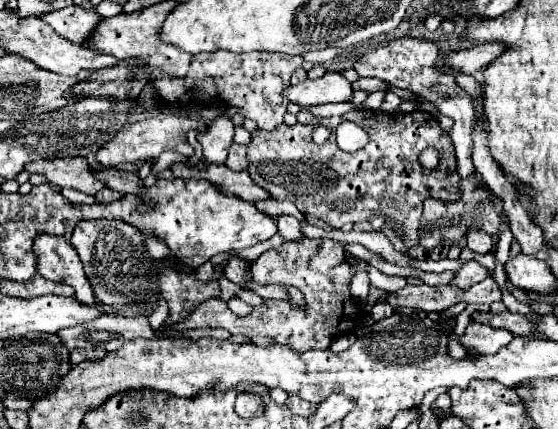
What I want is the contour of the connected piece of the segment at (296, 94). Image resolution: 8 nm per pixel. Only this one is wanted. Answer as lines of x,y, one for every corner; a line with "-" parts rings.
327,72
319,80
305,80
297,86
289,86
285,96
301,106
317,106
329,102
347,102
353,96
351,82
339,72

